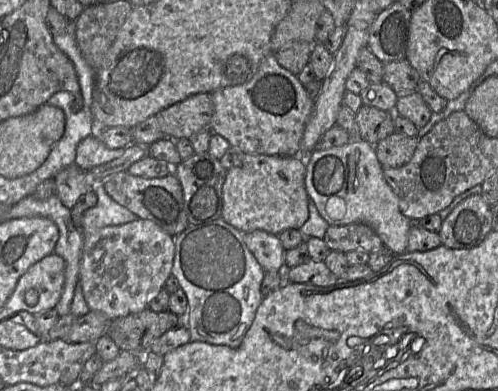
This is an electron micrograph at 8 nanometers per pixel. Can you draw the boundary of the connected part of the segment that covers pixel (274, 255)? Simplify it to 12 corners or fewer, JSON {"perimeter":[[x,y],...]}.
{"perimeter":[[255,230],[243,240],[264,271],[284,271],[277,235]]}

